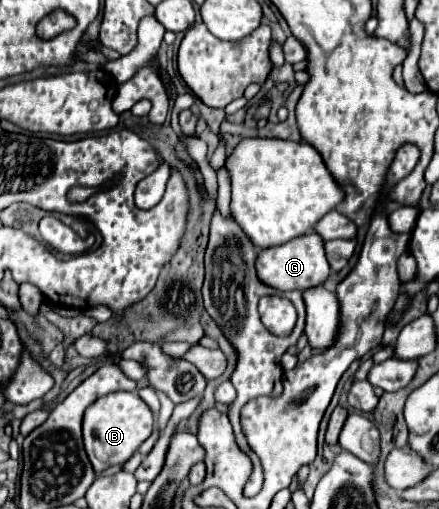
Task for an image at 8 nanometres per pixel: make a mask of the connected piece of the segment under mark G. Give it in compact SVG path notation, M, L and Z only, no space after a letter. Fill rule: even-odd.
M306 233L288 243L262 249L256 257L256 271L258 271L258 279L264 285L276 287L278 291L292 291L292 289L306 291L310 287L322 285L330 275L330 267L324 255L324 241L316 233Z

